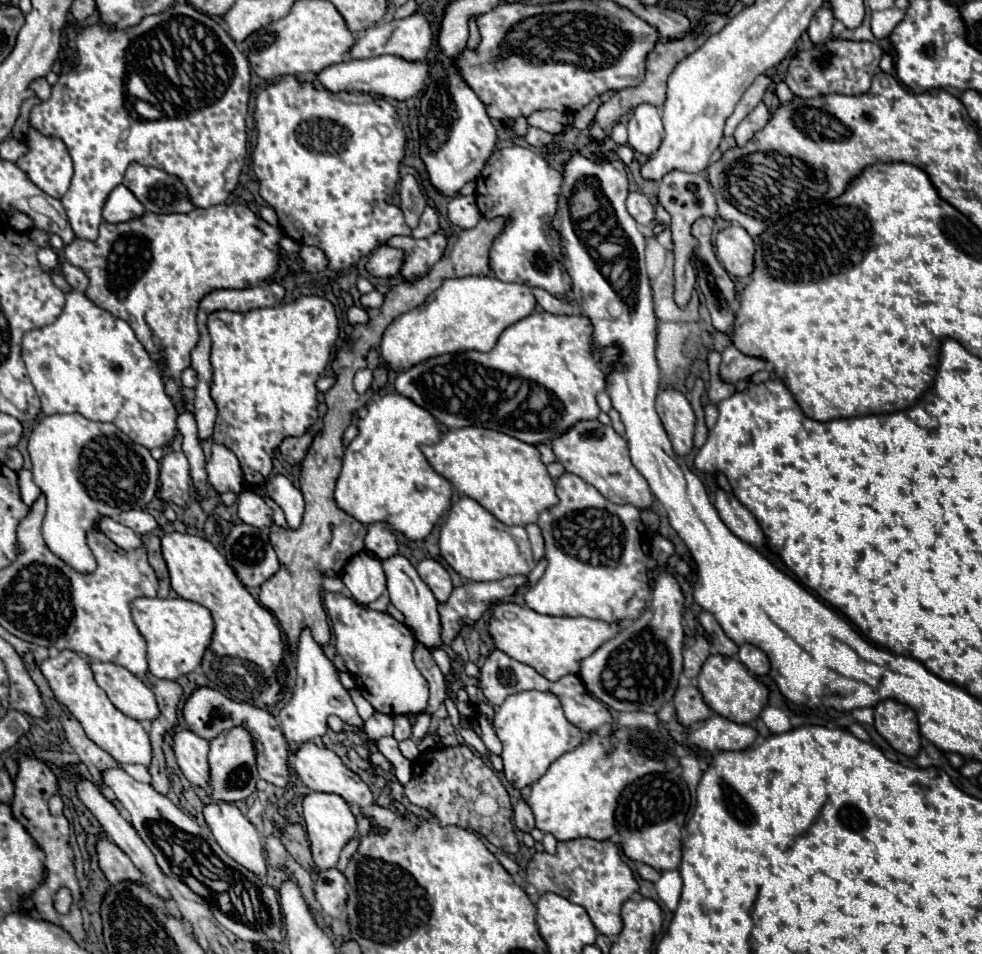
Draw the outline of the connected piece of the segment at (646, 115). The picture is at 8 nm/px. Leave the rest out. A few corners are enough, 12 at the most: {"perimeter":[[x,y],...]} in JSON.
{"perimeter":[[640,104],[628,120],[628,145],[646,156],[664,138],[660,110]]}

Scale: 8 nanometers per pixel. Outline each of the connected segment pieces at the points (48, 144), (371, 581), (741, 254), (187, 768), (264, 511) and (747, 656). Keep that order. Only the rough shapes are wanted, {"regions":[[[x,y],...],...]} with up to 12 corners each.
{"regions":[[[28,130],[16,164],[38,188],[62,198],[72,160],[62,140]],[[366,550],[344,566],[342,582],[362,604],[386,592],[382,564]],[[740,224],[716,236],[716,256],[736,278],[754,272],[754,240]],[[184,730],[174,736],[182,774],[210,786],[208,740]],[[252,490],[238,496],[242,522],[264,528],[272,524],[270,506]],[[742,644],[742,664],[756,676],[768,674],[766,654]]]}

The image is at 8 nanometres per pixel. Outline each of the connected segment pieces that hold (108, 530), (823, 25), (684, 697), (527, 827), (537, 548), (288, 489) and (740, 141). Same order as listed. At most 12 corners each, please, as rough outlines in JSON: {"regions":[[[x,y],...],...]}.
{"regions":[[[104,516],[100,532],[122,550],[136,550],[142,538],[128,526]],[[820,8],[814,14],[808,36],[814,46],[830,36],[834,16],[830,8]],[[696,686],[678,688],[678,722],[692,726],[712,716]],[[524,798],[514,808],[516,828],[530,832],[534,814]],[[528,524],[526,532],[532,542],[534,560],[544,556],[542,532],[536,524]],[[282,474],[266,480],[268,496],[296,530],[304,514],[302,492]],[[758,104],[736,128],[736,146],[744,146],[768,122],[768,108]]]}

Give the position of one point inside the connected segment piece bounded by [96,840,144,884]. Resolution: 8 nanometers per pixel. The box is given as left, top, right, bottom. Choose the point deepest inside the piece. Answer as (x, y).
(117, 866)

